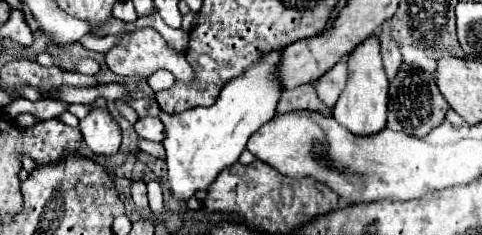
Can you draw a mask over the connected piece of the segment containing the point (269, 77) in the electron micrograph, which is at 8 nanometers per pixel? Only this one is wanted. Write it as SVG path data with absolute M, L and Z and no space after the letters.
M269 50L263 54L257 64L247 68L241 76L229 80L221 88L215 104L209 108L191 108L179 114L165 114L154 98L144 97L132 101L131 106L139 118L161 118L167 128L163 146L167 150L171 194L177 200L191 198L199 188L207 188L223 168L233 166L245 150L249 136L275 116L275 108L283 92L279 86L281 58L283 50Z

